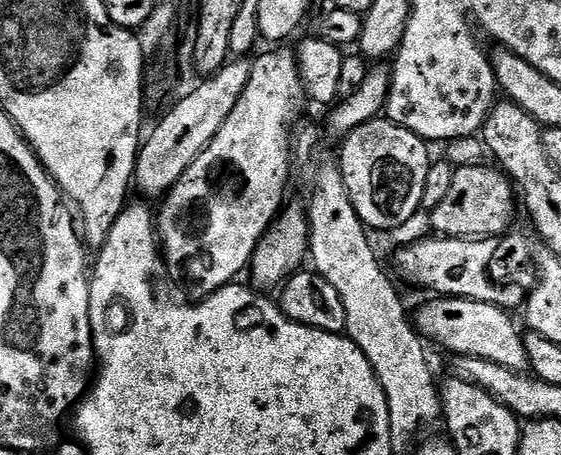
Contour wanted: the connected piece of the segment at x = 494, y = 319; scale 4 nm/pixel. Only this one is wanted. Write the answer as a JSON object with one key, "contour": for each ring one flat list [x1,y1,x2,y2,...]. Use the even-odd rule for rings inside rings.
{"contour":[[459,296,430,298,418,312,416,329,420,337,431,344,454,352,455,357,475,356,493,364,504,366,513,372,525,373,530,368,523,333,518,333,514,320,505,308,498,308,488,302,465,300],[430,340,431,342,430,342]]}

